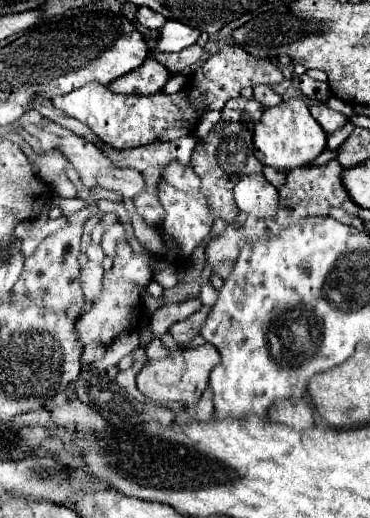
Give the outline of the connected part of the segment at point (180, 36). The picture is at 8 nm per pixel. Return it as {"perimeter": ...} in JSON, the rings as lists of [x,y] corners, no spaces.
{"perimeter":[[[166,21],[160,29],[160,41],[154,49],[150,49],[148,57],[152,57],[154,53],[160,53],[160,51],[182,51],[184,47],[190,47],[196,43],[200,31],[194,29],[194,27],[188,27],[180,21]]]}

